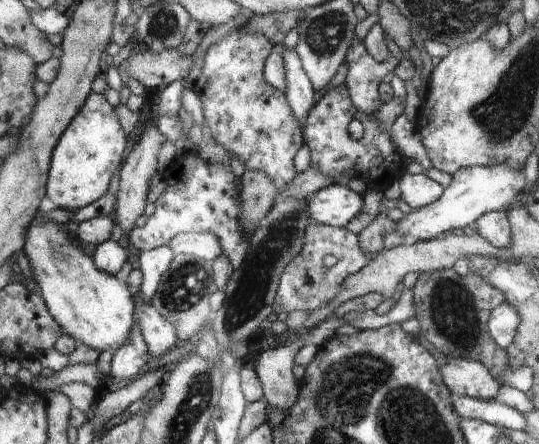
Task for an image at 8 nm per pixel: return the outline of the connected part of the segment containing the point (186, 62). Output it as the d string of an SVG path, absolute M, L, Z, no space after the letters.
M175 49L152 52L144 50L131 60L125 60L121 73L125 80L135 78L149 90L168 86L187 75L192 66L192 56L183 56Z

